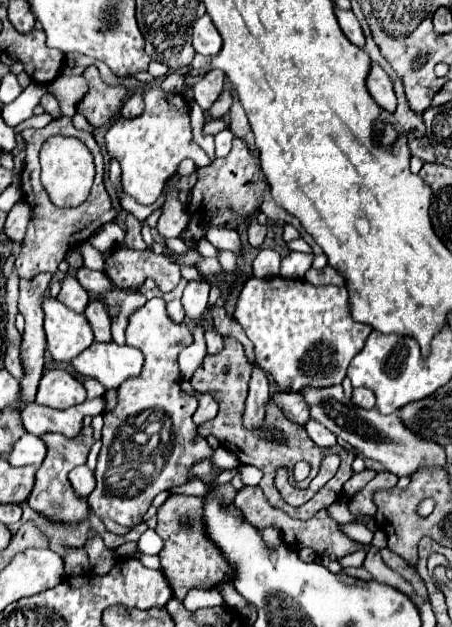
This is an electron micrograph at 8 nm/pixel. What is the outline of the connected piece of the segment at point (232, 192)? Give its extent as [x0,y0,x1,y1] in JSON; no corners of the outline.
[173,137,267,267]

